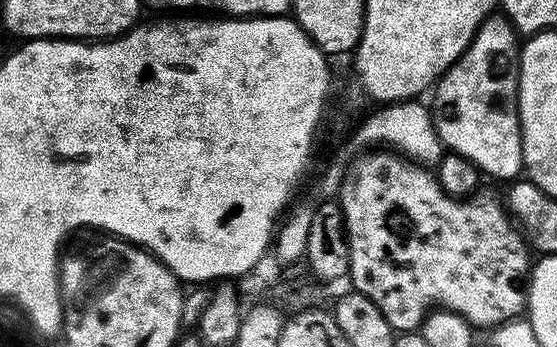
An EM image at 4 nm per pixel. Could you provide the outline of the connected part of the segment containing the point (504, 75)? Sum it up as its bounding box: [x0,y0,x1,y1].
[430,16,524,182]

